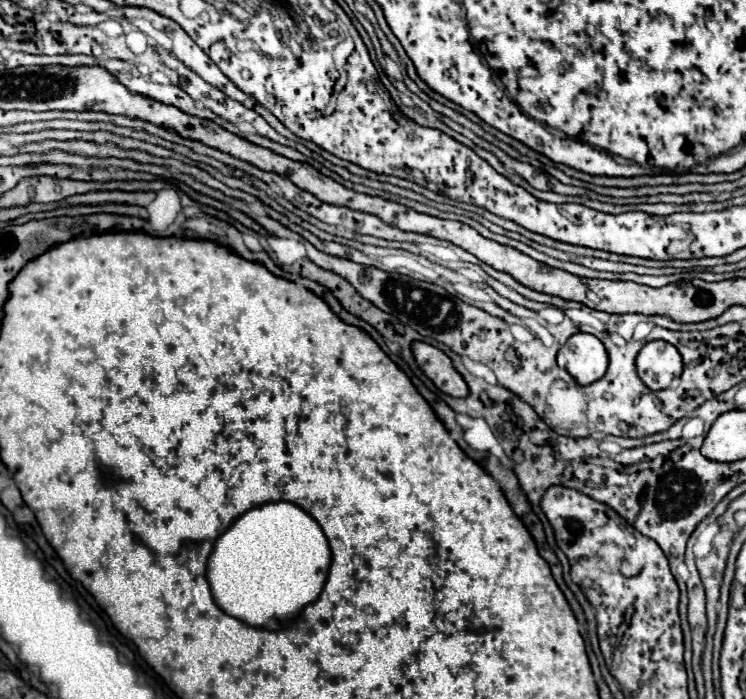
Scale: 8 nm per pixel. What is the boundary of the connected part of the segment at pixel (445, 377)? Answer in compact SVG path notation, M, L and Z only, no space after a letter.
M416 341L412 343L412 353L420 369L428 375L428 379L434 381L434 385L452 397L468 397L468 385L464 377L456 371L450 357L440 351L438 347L432 347L428 343Z

